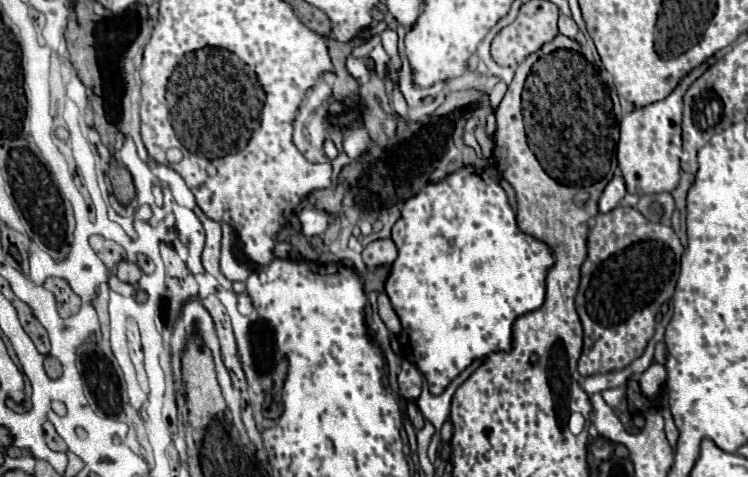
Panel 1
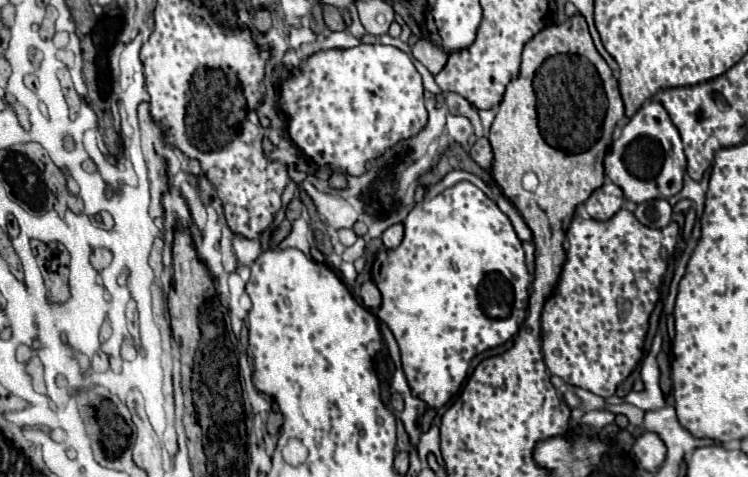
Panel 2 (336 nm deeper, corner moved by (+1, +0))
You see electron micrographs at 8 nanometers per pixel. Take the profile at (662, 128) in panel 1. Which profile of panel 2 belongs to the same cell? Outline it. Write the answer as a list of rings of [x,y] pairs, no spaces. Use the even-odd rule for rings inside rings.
[[[648,100],[632,118],[630,122],[622,128],[620,138],[616,138],[604,158],[604,170],[606,176],[622,188],[624,196],[636,204],[646,202],[646,200],[658,200],[658,198],[670,198],[682,190],[682,178],[686,172],[686,156],[682,150],[682,140],[672,124],[666,108],[658,100]]]

